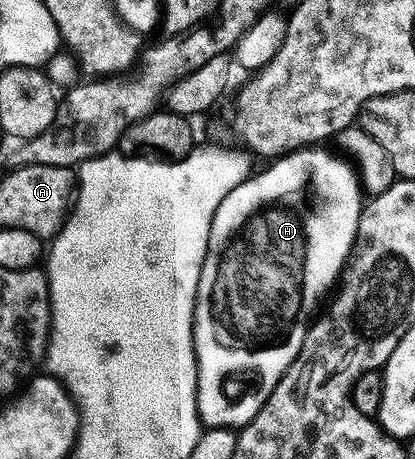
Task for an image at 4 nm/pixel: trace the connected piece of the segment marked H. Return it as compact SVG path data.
M300 149L280 154L274 161L268 162L271 164L260 175L252 174L241 185L237 185L237 189L233 189L225 197L225 201L221 201L221 205L217 205L217 213L213 217L213 225L209 229L209 245L205 253L205 261L201 265L201 281L197 283L195 316L191 322L195 356L197 357L197 373L199 374L197 409L199 410L199 422L204 428L242 429L249 425L249 421L253 421L253 417L257 417L257 413L263 408L265 401L269 401L273 389L277 389L277 381L281 381L281 377L287 372L289 365L293 365L307 336L307 328L312 322L313 316L320 310L319 302L323 298L325 298L324 300L328 298L329 292L338 284L343 274L347 260L351 258L351 249L355 246L357 237L357 225L365 206L365 192L359 182L356 168L346 158L338 159L337 156L330 155L327 151L319 150L323 149Z

